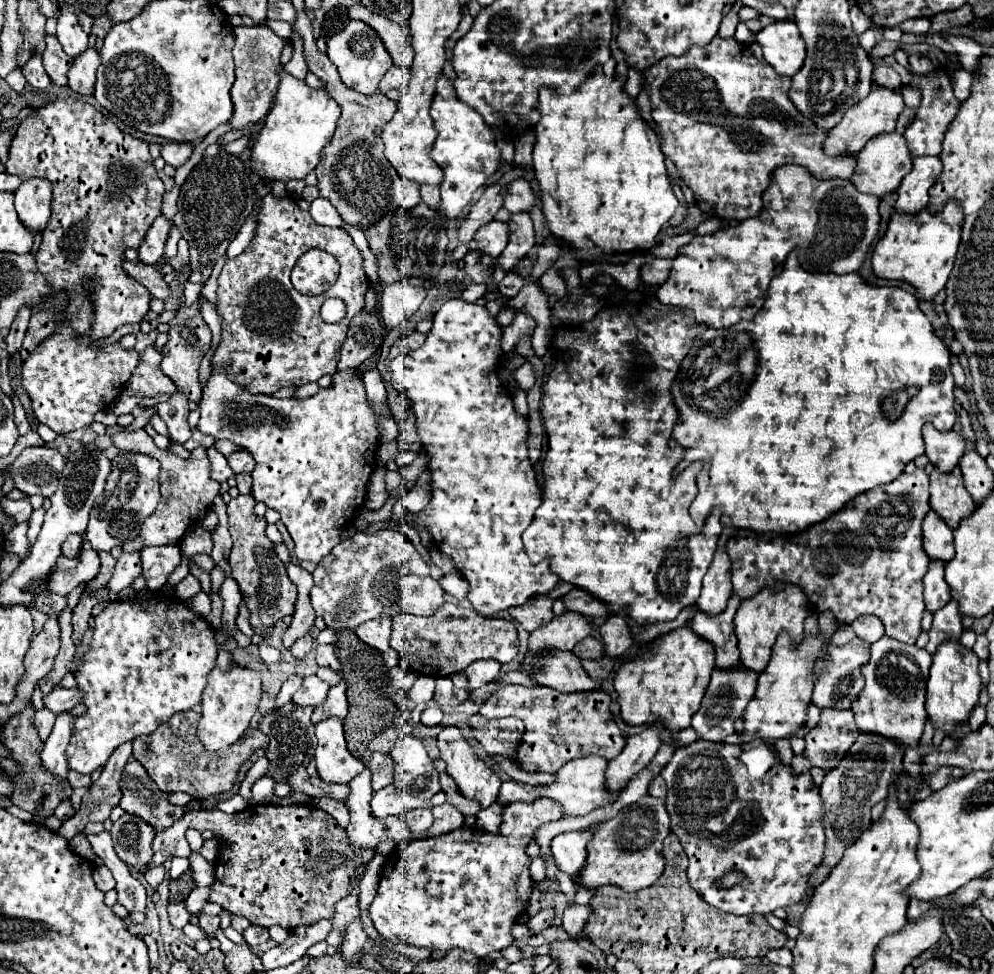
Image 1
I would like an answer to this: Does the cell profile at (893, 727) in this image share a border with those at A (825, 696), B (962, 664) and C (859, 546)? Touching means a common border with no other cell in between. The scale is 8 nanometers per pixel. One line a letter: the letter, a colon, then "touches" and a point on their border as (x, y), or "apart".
A: touches (862, 676)
B: touches (926, 687)
C: touches (899, 639)

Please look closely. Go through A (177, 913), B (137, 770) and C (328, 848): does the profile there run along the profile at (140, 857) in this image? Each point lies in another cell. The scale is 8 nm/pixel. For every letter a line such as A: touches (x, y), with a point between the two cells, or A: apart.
A: apart
B: touches (143, 819)
C: touches (151, 849)

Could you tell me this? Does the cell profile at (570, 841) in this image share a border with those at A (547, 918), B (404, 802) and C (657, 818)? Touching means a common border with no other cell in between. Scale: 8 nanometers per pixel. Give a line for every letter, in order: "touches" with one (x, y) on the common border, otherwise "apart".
A: apart
B: apart
C: touches (586, 855)

